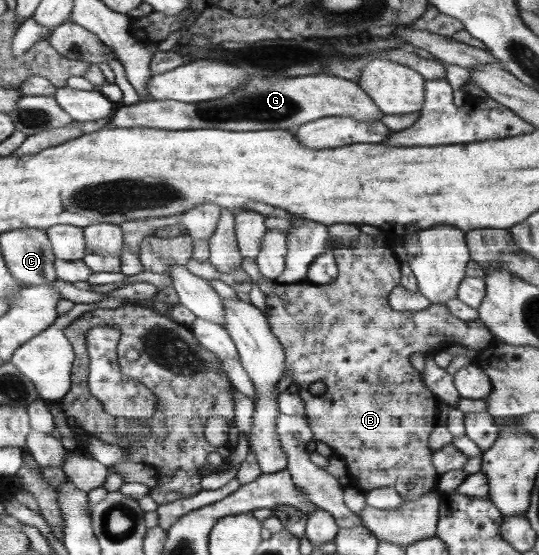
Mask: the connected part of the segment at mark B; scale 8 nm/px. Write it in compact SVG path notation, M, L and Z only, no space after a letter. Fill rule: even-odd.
M362 233L357 242L348 246L335 246L333 252L337 262L337 277L328 284L316 285L312 282L301 281L296 283L276 283L274 282L271 291L265 297L265 315L268 319L269 327L275 334L275 337L281 342L285 352L284 361L284 378L290 376L294 384L300 387L300 398L306 406L306 417L310 421L314 434L318 439L322 439L334 451L334 455L341 458L346 463L346 468L352 478L352 486L365 491L374 491L375 488L390 487L393 488L404 500L411 501L420 499L424 495L431 494L432 491L441 493L438 489L439 473L436 472L435 465L432 464L430 458L430 448L428 448L428 439L434 424L436 424L436 400L434 394L424 386L422 376L414 370L411 363L413 354L426 355L435 354L448 343L455 342L463 344L472 349L484 349L493 342L493 334L483 325L480 320L464 321L460 320L453 314L450 314L447 306L442 303L432 303L428 308L414 312L413 310L394 310L389 303L389 296L392 290L398 286L400 282L400 266L398 260L394 258L392 250L388 248L372 248L372 246L360 246L366 242L366 238L370 236ZM315 382L322 382L326 386L323 394L314 395L308 390L310 385Z

